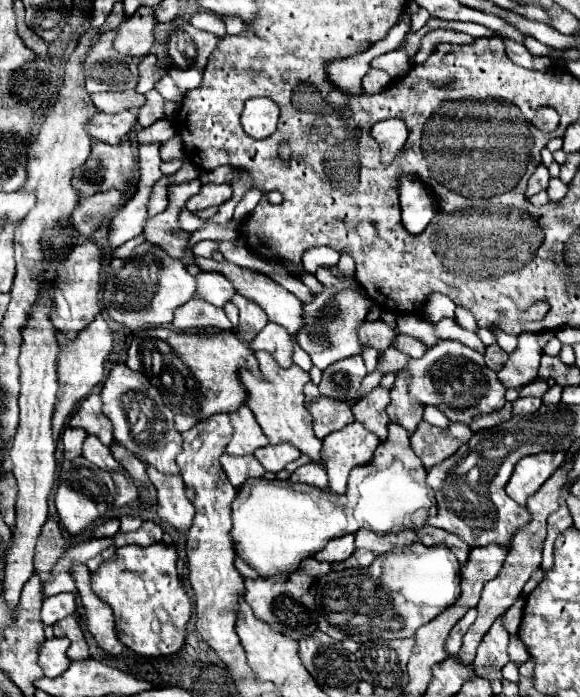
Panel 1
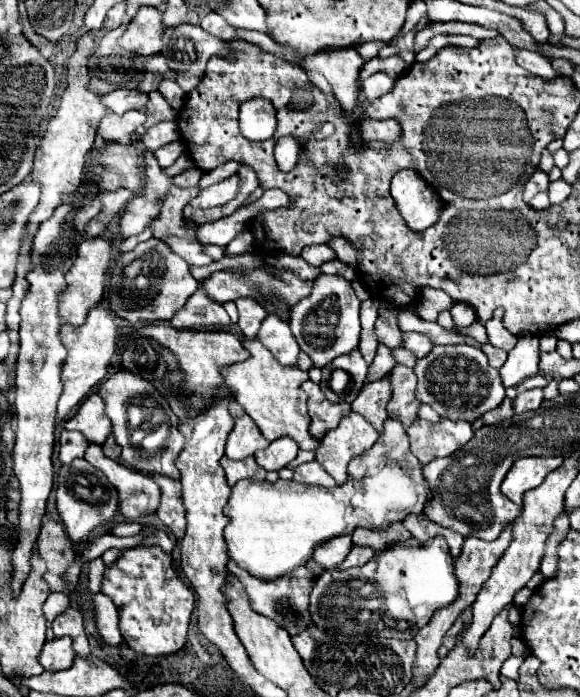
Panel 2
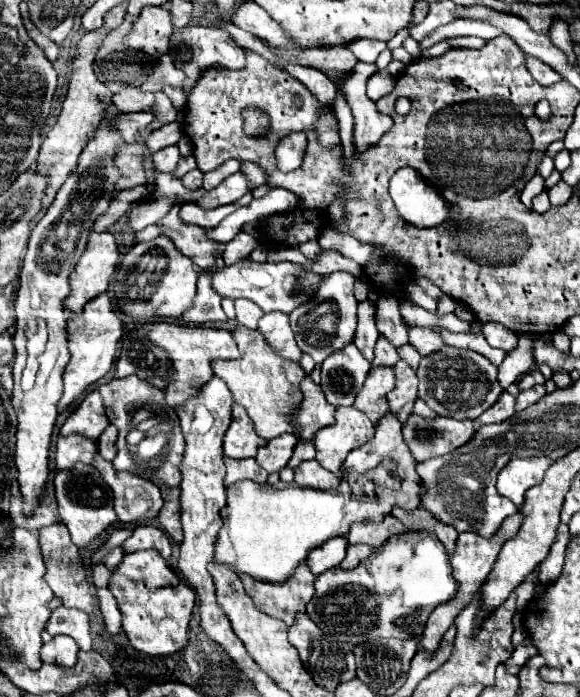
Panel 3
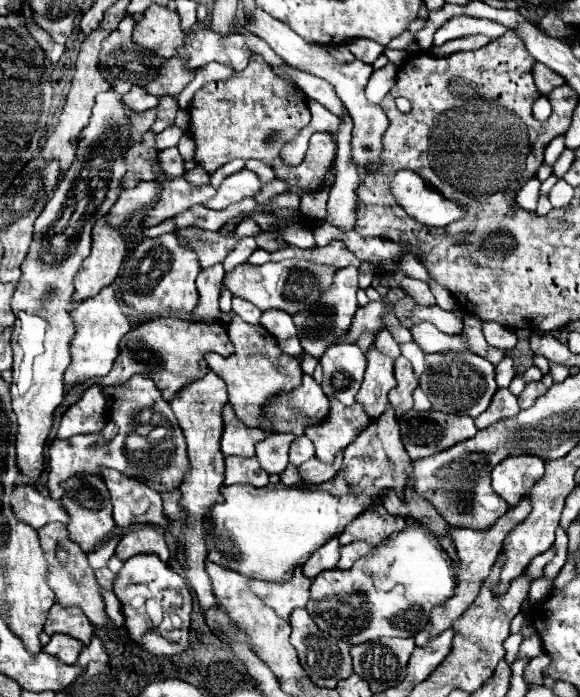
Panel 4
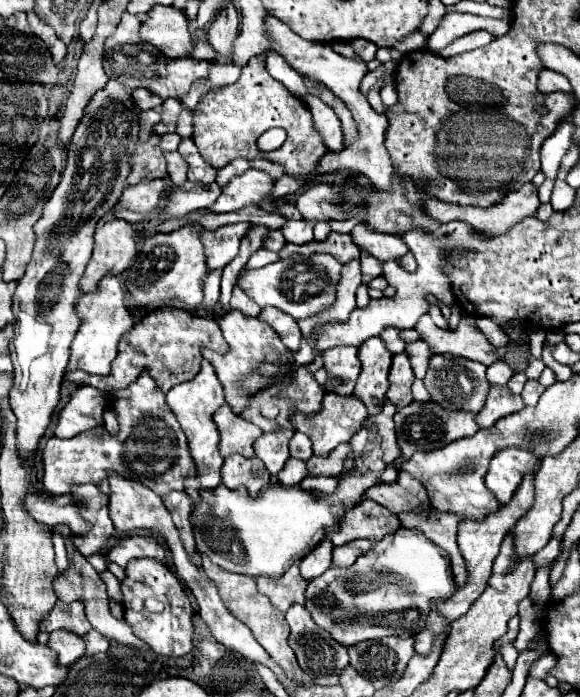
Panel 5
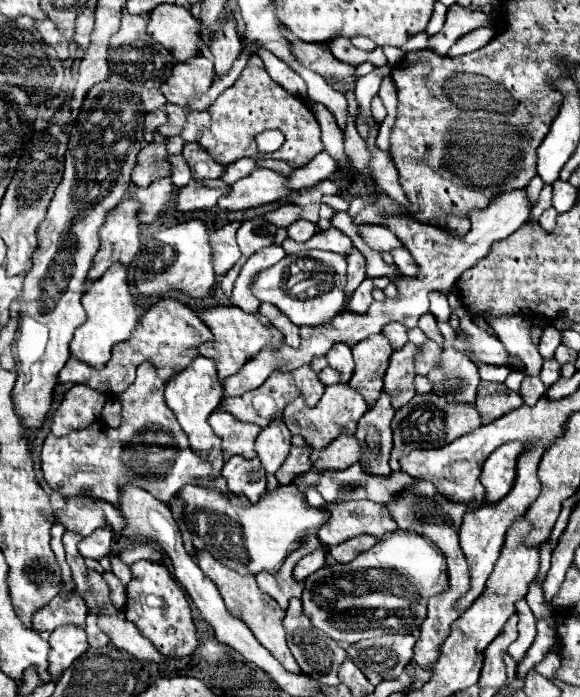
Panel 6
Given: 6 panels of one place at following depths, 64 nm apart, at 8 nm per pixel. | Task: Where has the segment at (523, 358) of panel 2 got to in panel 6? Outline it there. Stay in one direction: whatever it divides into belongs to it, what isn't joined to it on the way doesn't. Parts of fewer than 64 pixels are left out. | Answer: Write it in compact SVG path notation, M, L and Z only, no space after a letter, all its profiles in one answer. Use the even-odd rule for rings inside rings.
M476 362L476 364L480 368L482 380L488 380L488 382L504 382L510 374L508 366L488 366L488 364L480 364L480 362Z

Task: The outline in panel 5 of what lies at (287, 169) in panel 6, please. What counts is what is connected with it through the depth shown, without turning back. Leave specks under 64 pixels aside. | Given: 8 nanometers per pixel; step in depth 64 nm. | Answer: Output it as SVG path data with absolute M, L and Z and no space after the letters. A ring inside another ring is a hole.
M266 159L252 160L250 161L250 167L267 172L275 180L284 175L284 167L282 165Z

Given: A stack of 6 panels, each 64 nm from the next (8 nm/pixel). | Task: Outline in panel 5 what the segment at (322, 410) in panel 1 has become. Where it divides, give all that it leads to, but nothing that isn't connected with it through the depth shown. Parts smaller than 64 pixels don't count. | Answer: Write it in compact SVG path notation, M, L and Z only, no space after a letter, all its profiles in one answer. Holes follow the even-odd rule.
M300 366L296 368L296 376L288 384L274 384L272 388L268 388L268 392L260 392L260 396L256 396L256 400L252 400L252 404L248 406L248 412L244 412L244 420L260 426L264 432L276 432L280 428L292 430L290 416L294 416L296 412L304 416L312 416L320 412L322 398L324 398L324 388L314 380L312 372Z

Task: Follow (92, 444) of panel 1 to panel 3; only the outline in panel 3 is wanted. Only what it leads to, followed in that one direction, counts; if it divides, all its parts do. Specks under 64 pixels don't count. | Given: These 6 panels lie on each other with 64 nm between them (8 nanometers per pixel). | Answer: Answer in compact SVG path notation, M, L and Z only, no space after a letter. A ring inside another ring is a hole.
M100 454L94 456L92 466L104 476L104 482L114 490L114 510L118 520L124 524L136 520L152 520L162 508L160 488L132 472L118 472L112 462L104 460Z

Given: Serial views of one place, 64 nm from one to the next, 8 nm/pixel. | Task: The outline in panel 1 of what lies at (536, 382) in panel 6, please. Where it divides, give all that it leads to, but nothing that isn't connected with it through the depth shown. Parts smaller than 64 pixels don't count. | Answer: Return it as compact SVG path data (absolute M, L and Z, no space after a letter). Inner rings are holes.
M534 396L518 398L516 402L512 402L514 414L534 414L540 408L540 404L542 404L542 400L540 398L534 398Z

